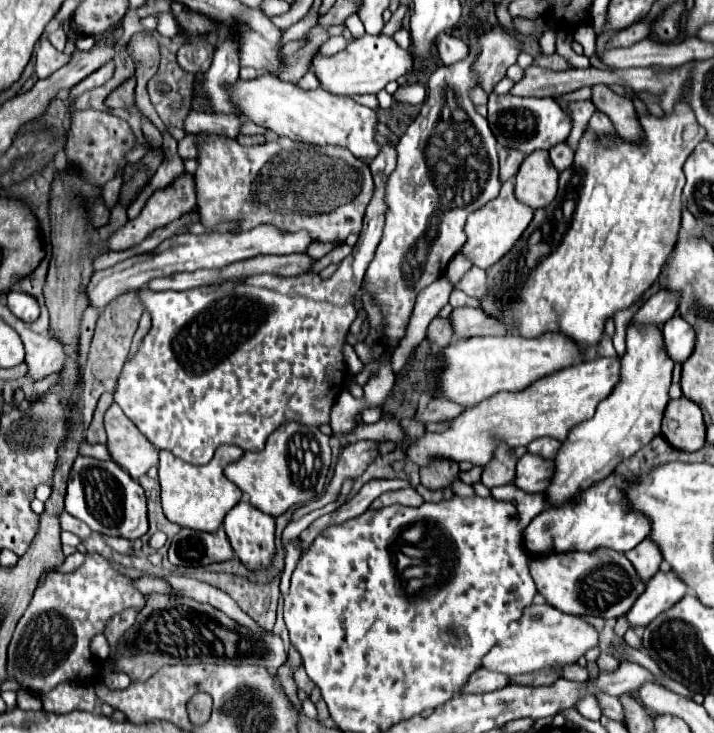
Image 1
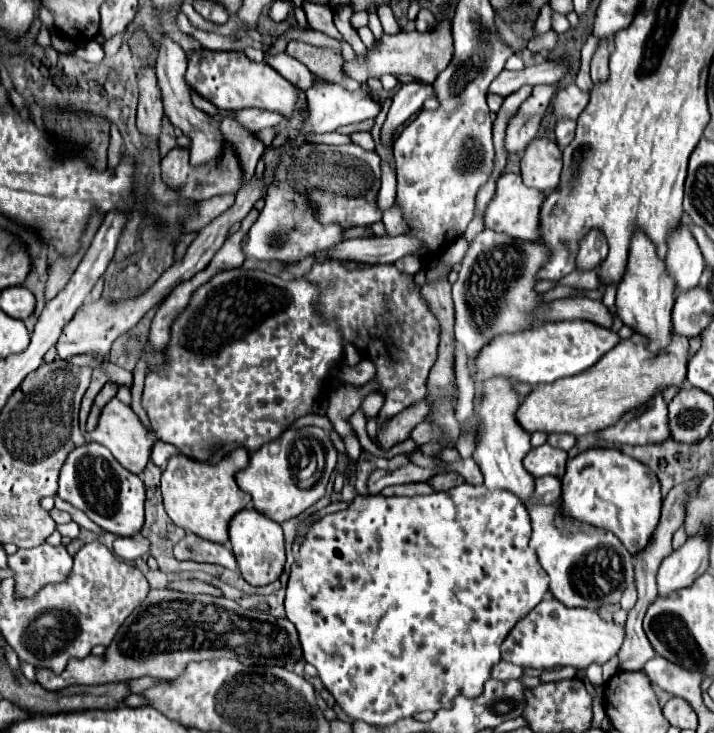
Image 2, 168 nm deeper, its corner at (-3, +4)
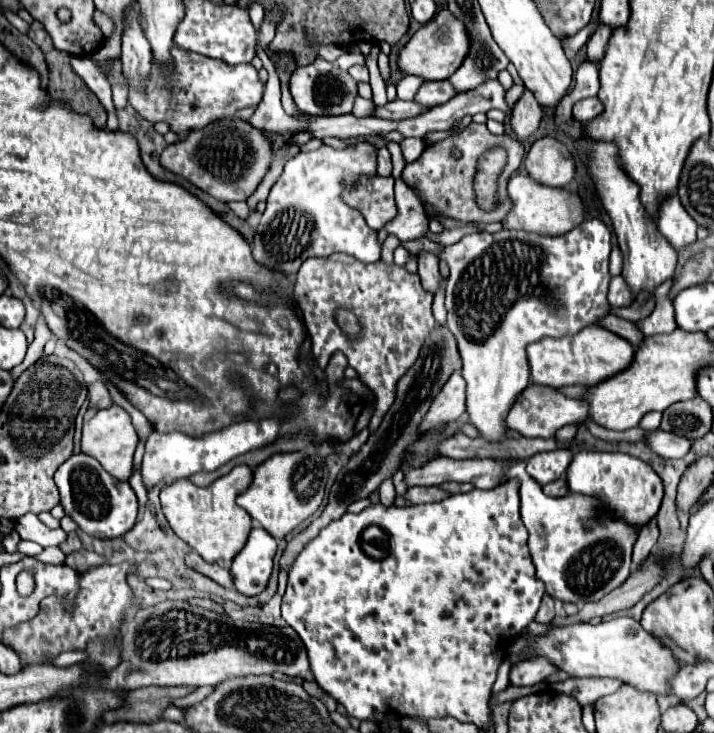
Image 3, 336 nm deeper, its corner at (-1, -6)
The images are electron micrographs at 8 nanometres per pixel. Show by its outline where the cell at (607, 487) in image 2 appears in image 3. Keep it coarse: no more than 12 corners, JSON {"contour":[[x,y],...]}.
{"contour":[[578,451],[574,493],[644,525],[658,513],[658,473],[626,453]]}

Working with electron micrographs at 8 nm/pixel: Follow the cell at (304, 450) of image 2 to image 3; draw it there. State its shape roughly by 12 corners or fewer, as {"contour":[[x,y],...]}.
{"contour":[[276,453],[238,505],[284,539],[322,503],[320,455]]}

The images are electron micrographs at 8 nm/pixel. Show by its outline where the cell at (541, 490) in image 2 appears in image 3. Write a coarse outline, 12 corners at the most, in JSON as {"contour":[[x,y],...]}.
{"contour":[[566,479],[544,485],[544,493],[550,497],[564,497],[570,493]]}

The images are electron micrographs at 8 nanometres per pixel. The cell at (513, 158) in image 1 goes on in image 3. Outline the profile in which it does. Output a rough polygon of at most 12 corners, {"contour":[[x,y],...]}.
{"contour":[[524,89],[510,117],[512,131],[526,139],[538,129],[542,107]]}

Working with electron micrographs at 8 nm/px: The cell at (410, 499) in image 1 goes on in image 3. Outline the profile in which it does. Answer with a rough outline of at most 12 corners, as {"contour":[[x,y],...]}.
{"contour":[[410,487],[396,503],[420,505],[442,501],[450,493],[442,487]]}

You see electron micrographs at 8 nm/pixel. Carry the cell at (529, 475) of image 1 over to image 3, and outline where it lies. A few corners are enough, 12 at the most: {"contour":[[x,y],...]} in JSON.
{"contour":[[570,449],[536,453],[526,471],[540,485],[566,473]]}

